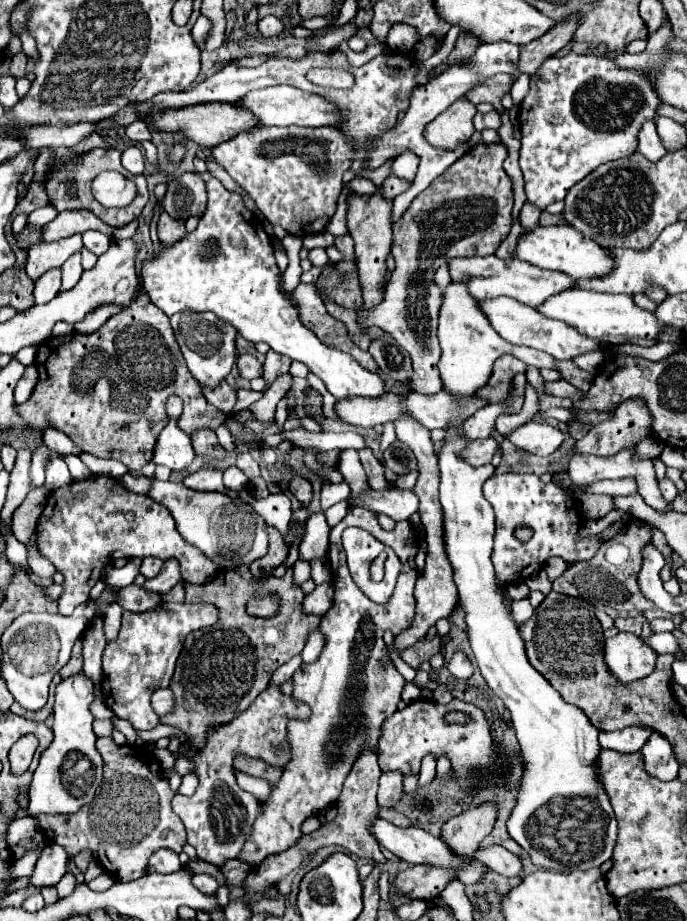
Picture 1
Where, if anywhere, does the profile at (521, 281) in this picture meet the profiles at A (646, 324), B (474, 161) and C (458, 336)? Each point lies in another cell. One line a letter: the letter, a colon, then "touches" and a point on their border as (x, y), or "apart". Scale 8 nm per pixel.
A: touches (554, 295)
B: touches (470, 257)
C: touches (467, 287)

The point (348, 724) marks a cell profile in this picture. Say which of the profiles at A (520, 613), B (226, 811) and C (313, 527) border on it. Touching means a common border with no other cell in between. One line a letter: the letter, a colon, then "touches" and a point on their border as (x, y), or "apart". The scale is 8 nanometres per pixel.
A: apart
B: touches (295, 718)
C: touches (329, 540)

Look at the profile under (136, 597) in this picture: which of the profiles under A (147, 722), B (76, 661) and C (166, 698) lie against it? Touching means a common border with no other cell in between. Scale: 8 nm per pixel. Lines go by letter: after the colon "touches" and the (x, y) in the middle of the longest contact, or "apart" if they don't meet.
A: touches (144, 611)
B: apart
C: apart

